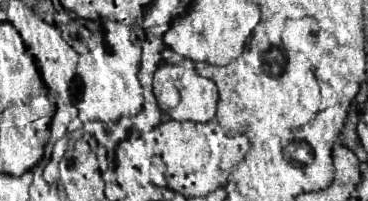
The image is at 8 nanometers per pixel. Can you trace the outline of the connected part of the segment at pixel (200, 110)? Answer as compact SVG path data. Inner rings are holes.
M184 59L180 65L162 65L154 77L154 93L160 93L160 85L164 81L174 81L180 89L182 101L176 109L170 109L170 117L174 121L214 121L216 119L216 105L218 105L218 91L212 79L200 77L194 71L194 63Z

